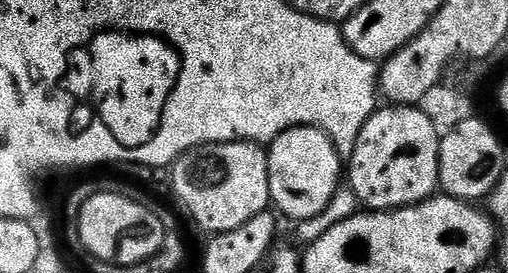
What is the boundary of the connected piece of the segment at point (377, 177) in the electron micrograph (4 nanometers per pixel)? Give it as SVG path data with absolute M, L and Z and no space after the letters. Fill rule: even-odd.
M418 106L383 107L367 119L357 138L357 146L349 158L349 186L360 205L368 209L409 208L436 195L440 138L433 122Z

